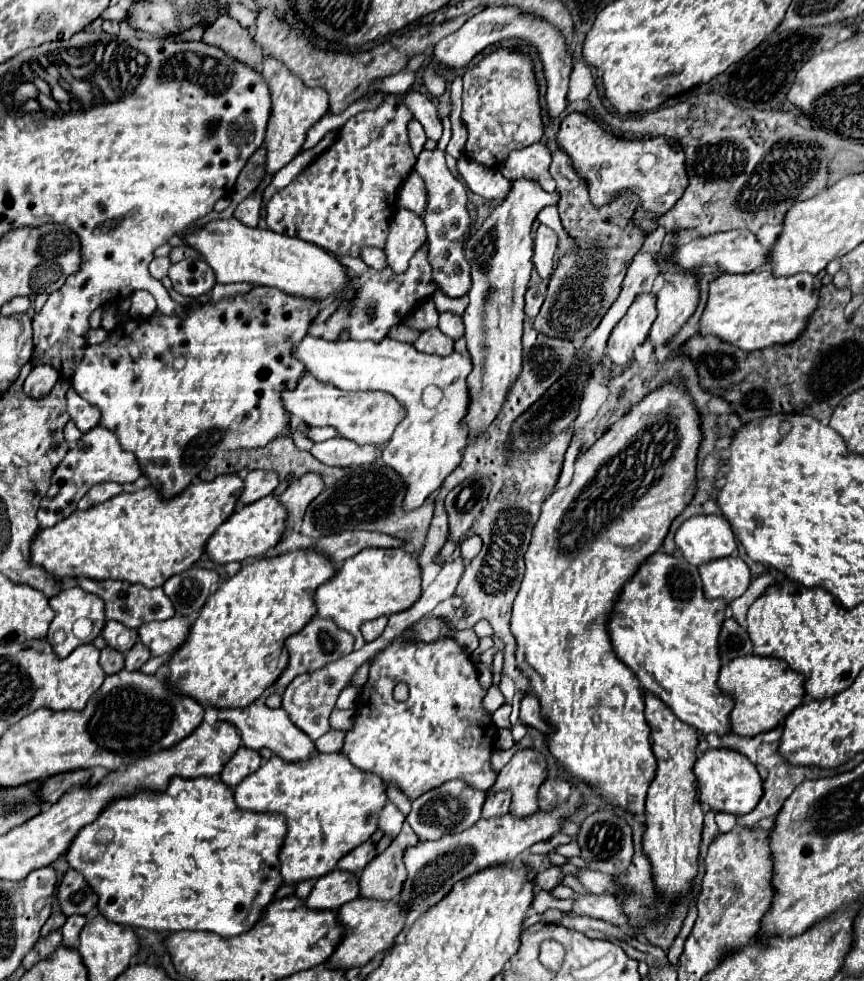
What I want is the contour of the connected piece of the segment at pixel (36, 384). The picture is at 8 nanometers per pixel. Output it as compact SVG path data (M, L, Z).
M48 366L32 368L32 372L28 374L24 382L23 391L32 398L44 398L58 380L59 374L53 368L48 368Z

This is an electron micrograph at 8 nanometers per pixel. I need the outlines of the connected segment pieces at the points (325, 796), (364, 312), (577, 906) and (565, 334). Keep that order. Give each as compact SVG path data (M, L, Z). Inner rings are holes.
M341 751L296 764L272 756L234 788L234 800L242 810L286 816L288 834L280 848L280 876L284 884L300 884L332 872L342 856L376 832L376 812L386 804L386 788L378 776L358 772Z
M428 242L418 249L416 256L412 258L412 264L408 266L408 272L396 274L392 268L372 272L362 284L360 284L360 300L356 300L356 312L352 316L344 316L340 308L326 320L326 340L334 340L340 336L342 330L350 332L352 340L382 340L388 330L394 324L402 324L404 318L412 312L416 304L420 304L424 298L430 298L436 290L436 284L432 280L432 268L428 264Z
M578 894L574 896L572 910L576 914L586 914L590 918L600 918L622 926L628 922L628 916L618 908L618 902L611 894Z
M560 150L552 154L550 174L556 180L556 192L560 194L560 220L568 234L576 236L580 252L558 260L548 284L546 300L534 320L534 330L554 338L584 340L584 336L590 336L596 324L600 324L604 312L614 304L620 294L624 274L644 242L644 234L632 224L632 214L640 202L636 194L626 194L604 208L594 208L590 204L584 178L572 170L568 156Z

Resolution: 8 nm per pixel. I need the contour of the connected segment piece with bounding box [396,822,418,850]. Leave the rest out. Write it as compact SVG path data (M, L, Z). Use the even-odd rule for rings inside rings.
M404 822L404 828L402 828L402 832L400 832L398 840L396 840L398 850L404 850L404 848L406 848L406 844L416 844L416 842L418 842L416 832L412 830L412 826L410 826L408 822Z

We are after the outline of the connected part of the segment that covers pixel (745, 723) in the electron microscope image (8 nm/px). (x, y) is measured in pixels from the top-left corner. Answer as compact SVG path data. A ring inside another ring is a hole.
M748 654L734 658L720 668L718 688L722 694L732 696L734 710L730 712L730 730L738 736L758 736L784 722L784 718L802 704L804 698L804 676L788 668L782 660L760 658Z

